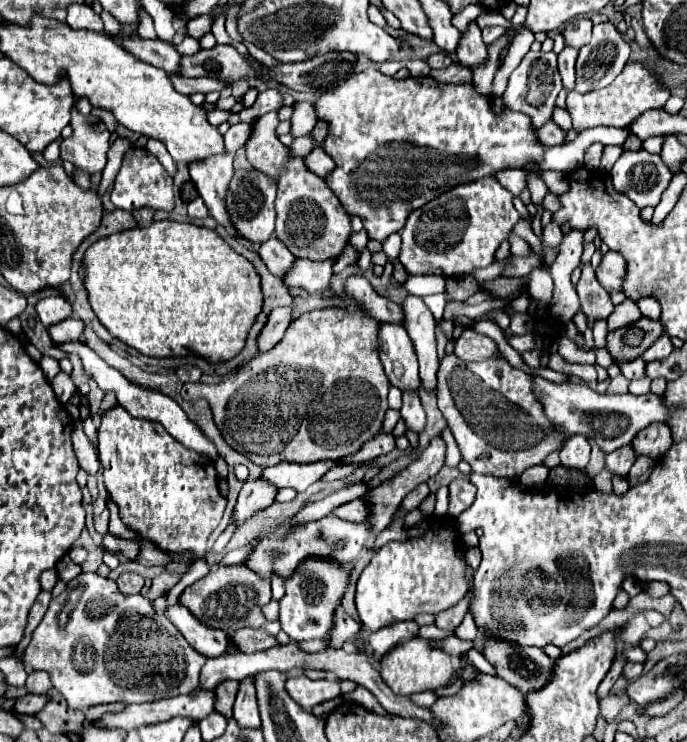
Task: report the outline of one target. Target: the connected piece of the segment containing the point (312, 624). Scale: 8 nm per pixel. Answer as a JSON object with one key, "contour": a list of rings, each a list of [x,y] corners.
{"contour":[[[308,556],[298,564],[292,576],[286,578],[286,594],[280,600],[280,624],[292,642],[314,640],[328,634],[334,614],[348,590],[350,570],[328,556]]]}

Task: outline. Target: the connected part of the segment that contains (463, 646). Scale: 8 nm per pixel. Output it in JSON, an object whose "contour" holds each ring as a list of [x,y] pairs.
{"contour":[[[448,636],[440,642],[440,646],[444,648],[444,652],[448,652],[452,658],[458,658],[462,652],[470,650],[472,648],[472,642],[470,640],[460,640],[458,636]]]}

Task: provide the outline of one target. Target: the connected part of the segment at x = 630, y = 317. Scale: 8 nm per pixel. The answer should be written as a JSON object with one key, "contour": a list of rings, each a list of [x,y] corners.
{"contour":[[[624,300],[624,302],[618,304],[618,306],[614,308],[614,312],[608,316],[608,330],[624,328],[626,324],[636,322],[638,318],[642,318],[642,312],[640,312],[638,304],[632,302],[632,300]]]}

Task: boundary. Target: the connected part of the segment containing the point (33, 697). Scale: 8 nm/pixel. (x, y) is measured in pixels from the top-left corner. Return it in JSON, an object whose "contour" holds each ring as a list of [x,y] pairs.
{"contour":[[[26,694],[16,700],[14,710],[18,714],[38,714],[46,706],[48,700],[50,700],[48,694]]]}

